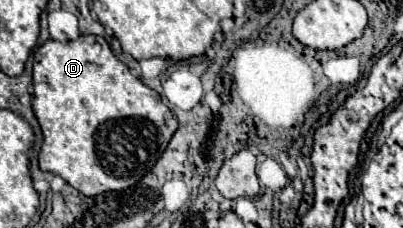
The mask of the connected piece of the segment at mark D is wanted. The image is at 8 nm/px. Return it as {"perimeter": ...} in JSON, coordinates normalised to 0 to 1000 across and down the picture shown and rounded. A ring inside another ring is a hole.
{"perimeter":[[[199,154],[199,171],[159,189],[124,171],[84,224],[79,478],[109,592],[94,689],[99,741],[149,768],[169,811],[218,864],[333,820],[397,697],[442,557],[437,513],[397,443],[397,417],[333,338],[278,241],[258,162],[243,154]]]}

